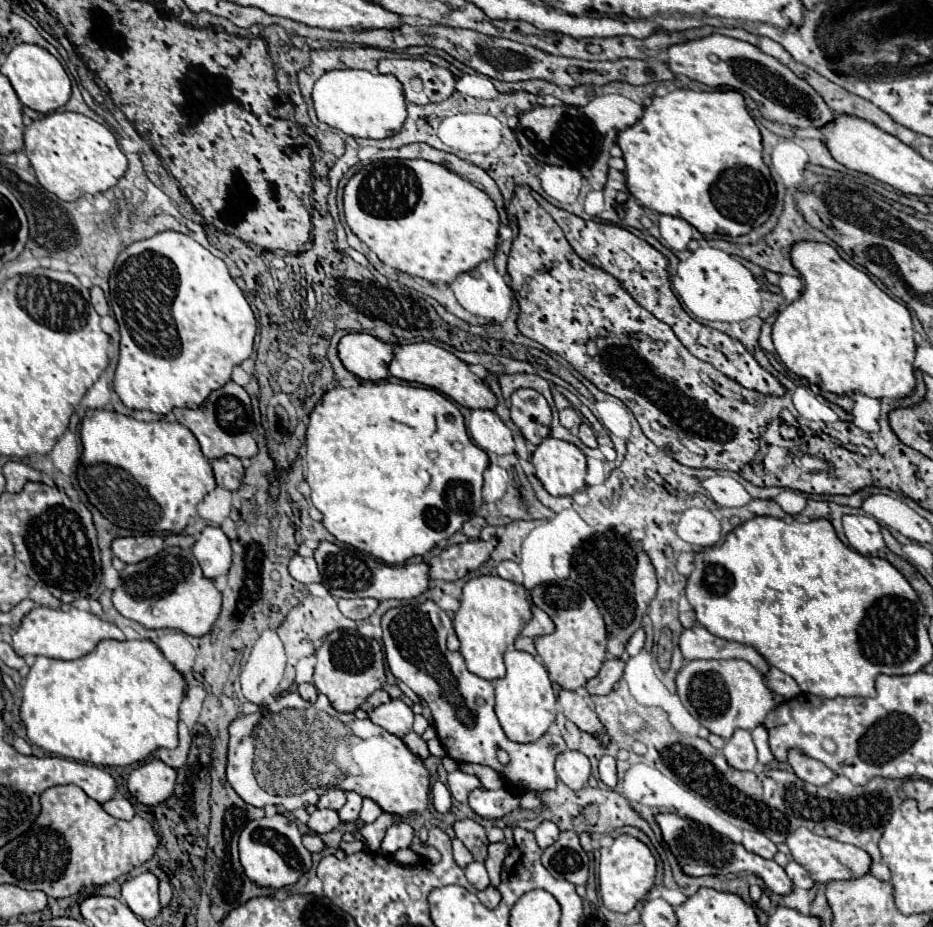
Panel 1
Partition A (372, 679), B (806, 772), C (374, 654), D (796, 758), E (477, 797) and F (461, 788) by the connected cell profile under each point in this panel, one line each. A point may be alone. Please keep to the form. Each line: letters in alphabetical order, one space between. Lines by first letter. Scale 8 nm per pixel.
A C
B D
E
F

